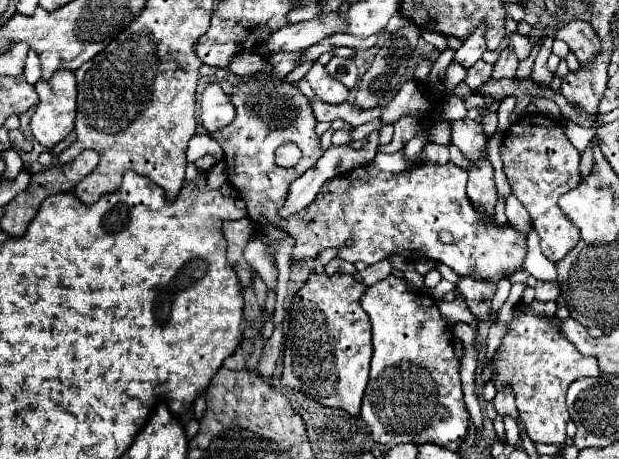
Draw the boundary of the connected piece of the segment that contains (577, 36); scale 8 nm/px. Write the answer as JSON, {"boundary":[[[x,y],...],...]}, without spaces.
{"boundary":[[[568,21],[562,29],[556,29],[556,37],[568,43],[570,51],[578,57],[580,65],[590,65],[602,49],[598,35],[586,21]]]}

